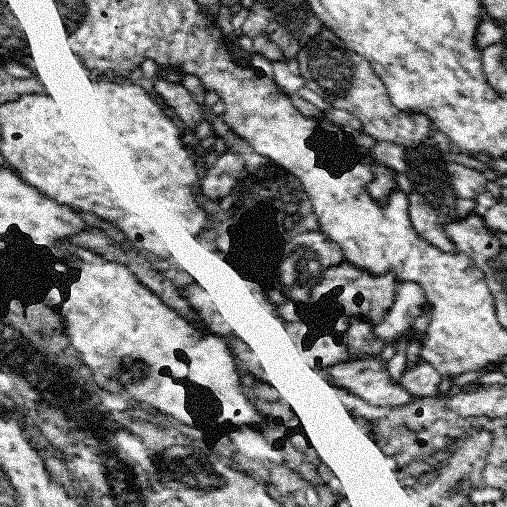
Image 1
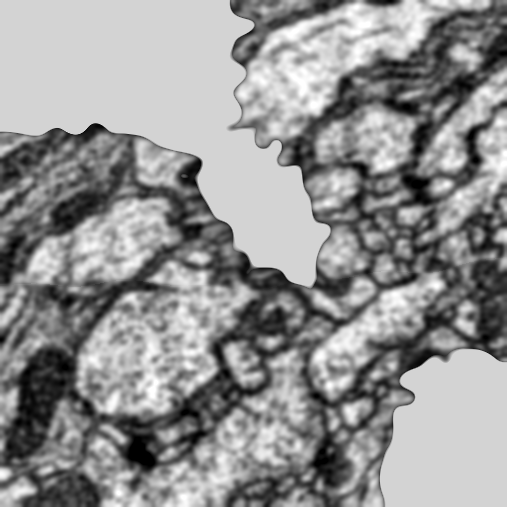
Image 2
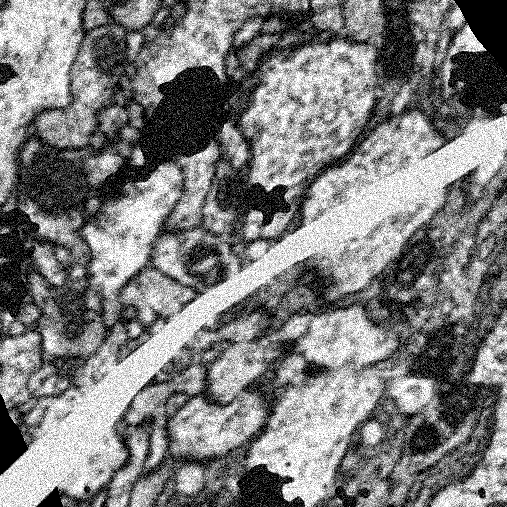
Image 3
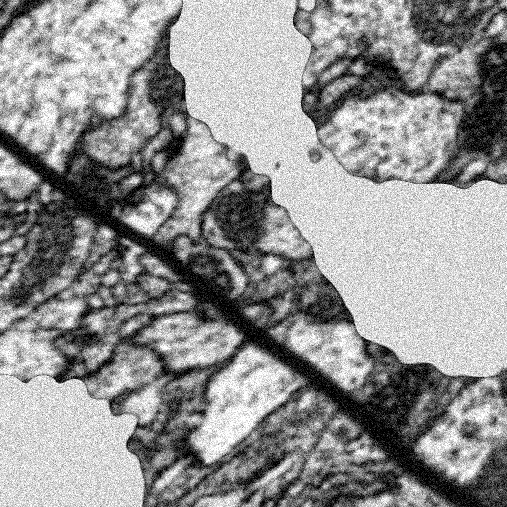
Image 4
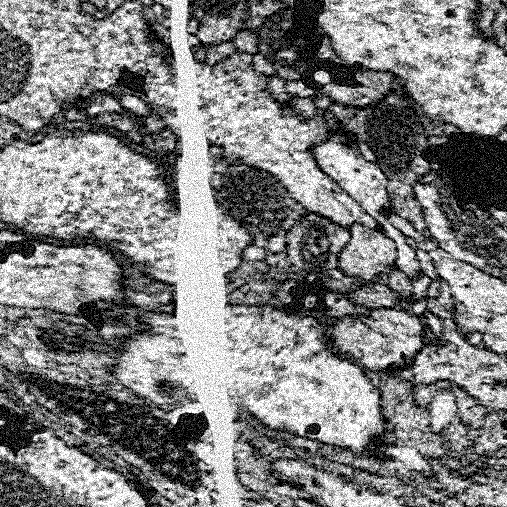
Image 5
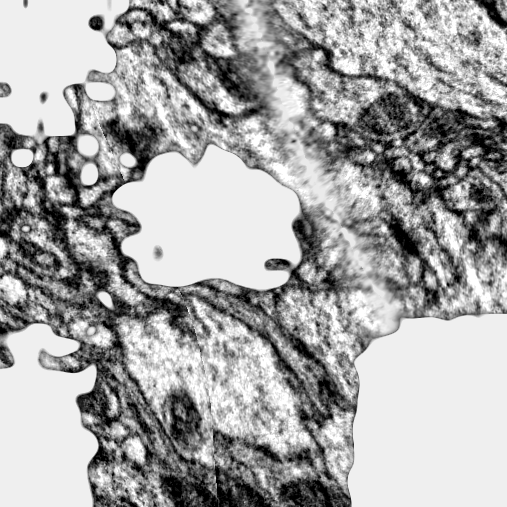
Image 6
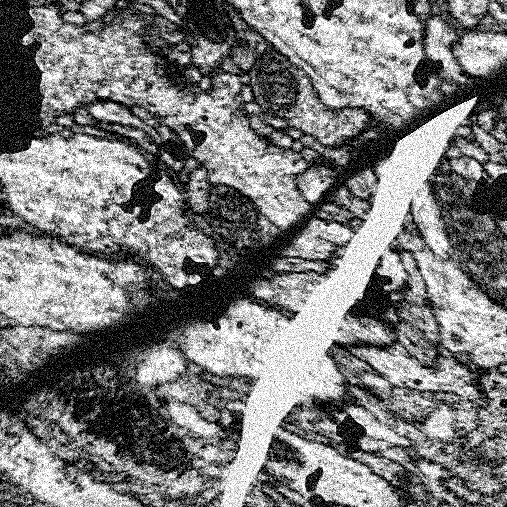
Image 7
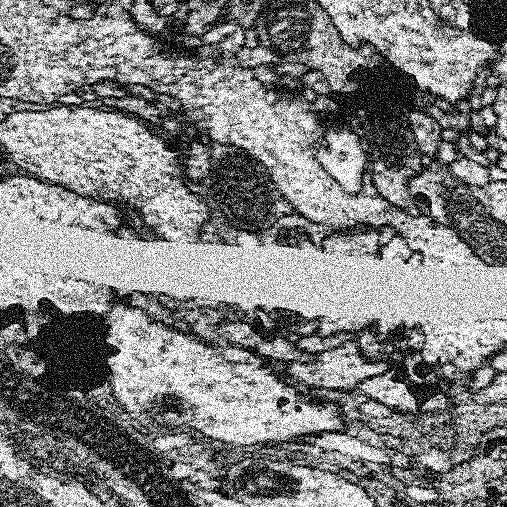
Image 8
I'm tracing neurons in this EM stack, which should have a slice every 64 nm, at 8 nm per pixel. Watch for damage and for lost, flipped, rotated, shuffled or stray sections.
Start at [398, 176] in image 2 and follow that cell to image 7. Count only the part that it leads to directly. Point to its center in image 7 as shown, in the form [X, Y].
[412, 339]

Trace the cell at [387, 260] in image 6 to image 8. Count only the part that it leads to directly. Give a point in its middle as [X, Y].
[137, 106]

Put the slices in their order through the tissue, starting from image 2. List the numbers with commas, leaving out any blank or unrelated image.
2, 3, 4, 5, 7, 8, 1, 6

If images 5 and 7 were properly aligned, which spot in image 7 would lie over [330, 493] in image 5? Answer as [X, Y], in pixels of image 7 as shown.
[308, 466]

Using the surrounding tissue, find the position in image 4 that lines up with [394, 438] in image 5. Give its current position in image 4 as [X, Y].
[200, 436]

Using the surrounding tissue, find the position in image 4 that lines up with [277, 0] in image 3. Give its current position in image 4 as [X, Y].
[374, 42]

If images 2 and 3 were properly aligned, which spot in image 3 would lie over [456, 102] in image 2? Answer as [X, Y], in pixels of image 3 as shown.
[140, 483]

